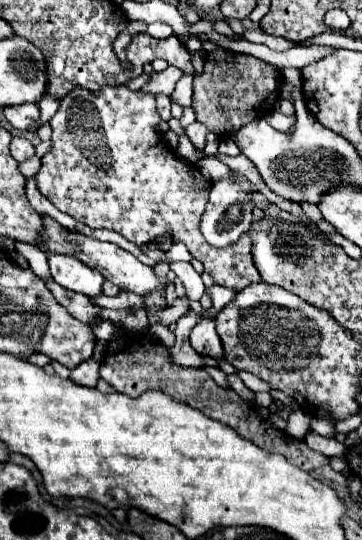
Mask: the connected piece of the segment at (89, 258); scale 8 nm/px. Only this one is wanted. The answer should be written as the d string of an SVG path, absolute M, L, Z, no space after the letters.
M71 232L71 240L77 242L77 248L75 248L75 258L79 258L81 262L85 262L87 266L93 266L97 268L109 282L113 282L115 286L119 286L121 290L129 290L129 292L135 292L139 294L141 298L145 298L147 294L151 292L165 292L169 282L161 282L161 278L155 276L155 270L153 266L147 266L143 264L141 260L137 260L133 254L129 254L127 250L115 246L115 244L109 244L109 242L99 242L99 240L93 240L93 238L87 238L79 232Z

